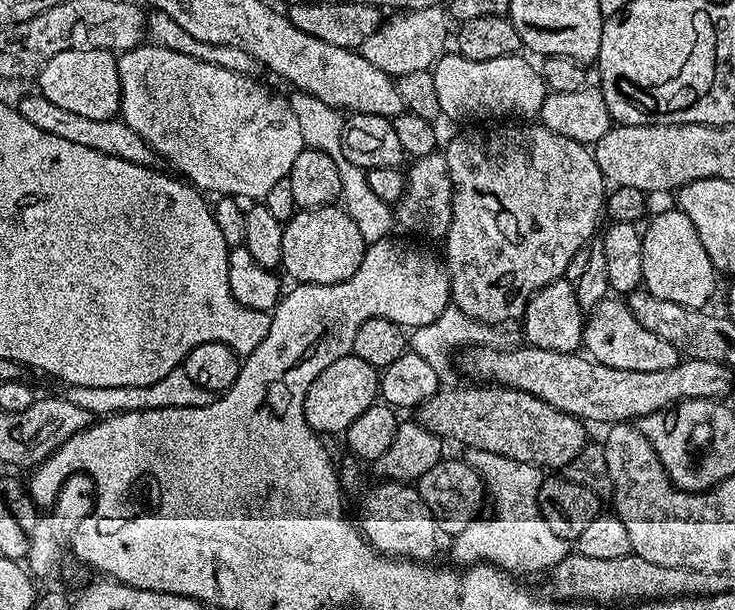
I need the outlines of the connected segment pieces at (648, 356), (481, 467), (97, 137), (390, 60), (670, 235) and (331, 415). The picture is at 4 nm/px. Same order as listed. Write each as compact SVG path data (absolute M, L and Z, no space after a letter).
M620 298L602 300L597 308L587 313L582 348L591 359L602 366L614 366L614 370L670 370L678 366L682 359L679 350L670 346L670 342L646 330L646 326L642 326L638 318L630 314L627 303Z
M473 448L467 449L466 462L483 480L491 504L493 500L492 516L486 517L487 515L485 515L483 518L470 521L458 535L451 537L453 560L451 563L453 565L493 564L495 568L503 568L505 572L513 574L521 574L520 572L547 573L558 562L562 562L562 558L569 556L570 541L566 538L558 538L558 534L554 534L554 530L550 530L546 518L542 518L542 514L538 510L541 469L526 462L516 462L514 458L502 458L502 454L490 454L490 450L474 450Z
M39 94L24 96L18 101L22 118L26 122L38 126L38 130L46 130L46 134L54 134L54 138L66 138L66 142L74 142L78 146L87 146L90 150L98 150L101 154L110 154L122 158L126 162L134 162L138 166L153 167L154 153L152 147L122 118L99 120L98 118L85 118L83 114L73 114L62 106L54 106L46 97Z
M443 7L434 8L410 8L397 11L389 15L384 23L378 26L362 42L358 49L362 58L370 62L370 66L378 66L387 76L393 78L402 74L411 74L413 70L429 70L435 65L441 56L445 55L450 44L450 17Z
M675 206L668 213L651 217L647 224L648 229L645 227L642 232L643 287L654 298L666 298L666 302L678 302L678 306L687 308L704 308L716 288L718 273L694 222Z
M354 355L338 358L338 362L330 362L314 382L310 382L310 390L302 396L302 414L313 432L336 432L342 434L371 404L377 403L380 390L380 372L370 362L362 362L362 358Z

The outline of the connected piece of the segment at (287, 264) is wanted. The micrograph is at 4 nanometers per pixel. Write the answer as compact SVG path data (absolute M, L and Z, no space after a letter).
M329 206L327 208L302 208L291 216L284 224L282 234L282 272L292 279L296 284L337 284L346 282L364 257L366 241L362 234L358 234L358 226L349 218L348 213L340 206Z

